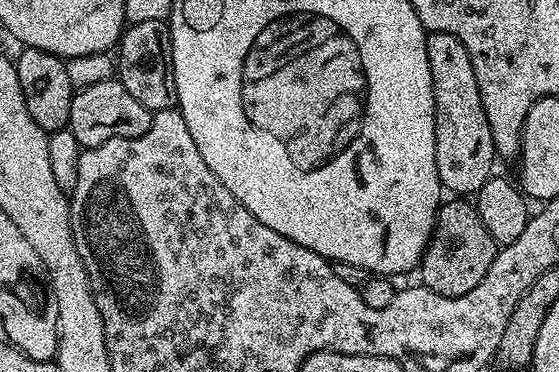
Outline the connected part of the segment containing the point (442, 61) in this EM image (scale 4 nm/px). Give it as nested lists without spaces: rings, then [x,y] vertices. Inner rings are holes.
[[[434,31],[428,35],[428,40],[426,41],[426,57],[430,61],[430,77],[432,78],[434,109],[436,110],[436,144],[434,145],[434,153],[436,154],[441,188],[445,192],[452,191],[448,193],[456,197],[475,196],[476,192],[482,189],[482,185],[486,185],[486,181],[493,178],[494,171],[492,171],[492,166],[498,163],[498,156],[494,149],[494,139],[490,137],[490,123],[486,121],[486,111],[482,109],[482,95],[478,93],[478,81],[474,78],[474,67],[470,65],[470,55],[466,53],[466,47],[462,45],[462,41],[458,41],[458,37],[454,37],[450,33],[438,33]]]

